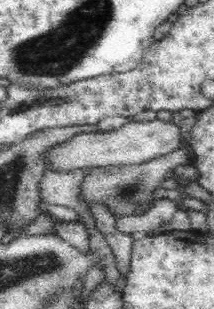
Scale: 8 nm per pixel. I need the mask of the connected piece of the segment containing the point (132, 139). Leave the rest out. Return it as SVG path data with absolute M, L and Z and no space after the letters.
M155 118L151 121L131 121L125 123L117 129L111 129L111 131L93 131L91 133L80 133L75 137L72 137L69 141L66 141L62 146L57 146L50 153L51 167L83 167L87 163L92 165L98 165L103 167L105 165L119 165L119 163L139 163L141 161L149 161L151 157L157 157L157 155L163 155L163 153L169 153L179 149L183 145L185 137L183 137L183 129L181 125L177 125L173 119L158 119Z

